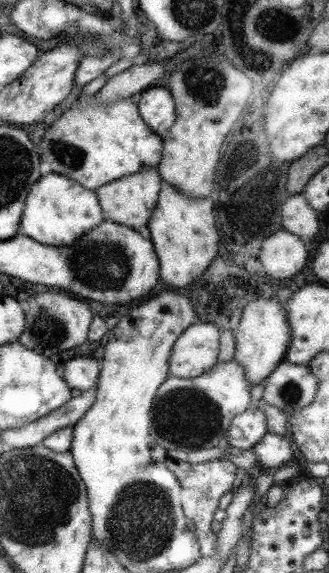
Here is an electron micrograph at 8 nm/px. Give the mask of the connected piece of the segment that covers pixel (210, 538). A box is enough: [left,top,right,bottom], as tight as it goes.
[169,457,236,557]

